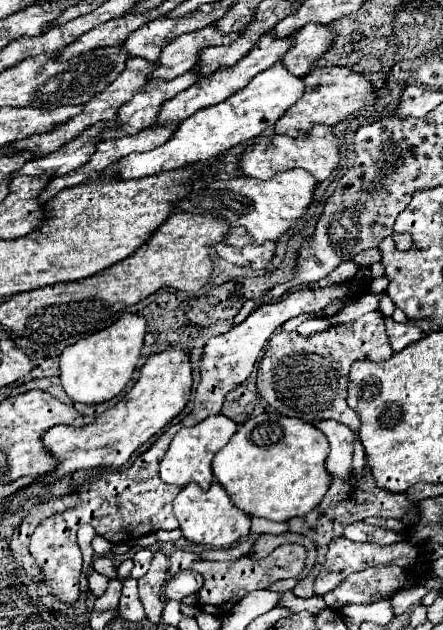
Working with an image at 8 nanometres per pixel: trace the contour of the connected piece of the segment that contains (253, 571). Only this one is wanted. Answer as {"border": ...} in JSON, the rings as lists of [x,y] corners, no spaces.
{"border":[[[282,545],[278,547],[272,555],[264,557],[264,559],[252,559],[252,557],[242,557],[236,561],[228,561],[228,563],[220,563],[220,561],[202,561],[196,553],[188,553],[188,551],[174,551],[170,555],[170,573],[176,575],[184,569],[192,569],[204,575],[204,585],[198,593],[198,603],[200,609],[204,613],[220,613],[222,605],[236,605],[236,601],[240,601],[246,593],[256,591],[256,589],[268,589],[274,581],[280,579],[288,579],[292,575],[300,575],[304,569],[304,561],[306,561],[306,549],[300,545]]]}

